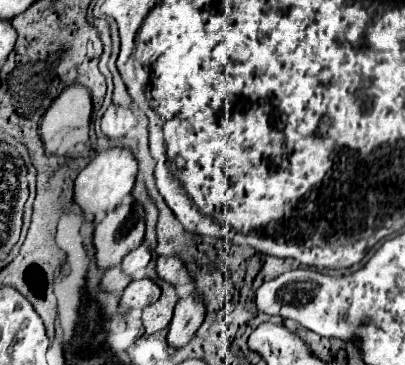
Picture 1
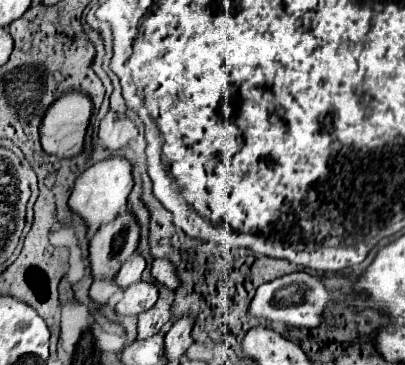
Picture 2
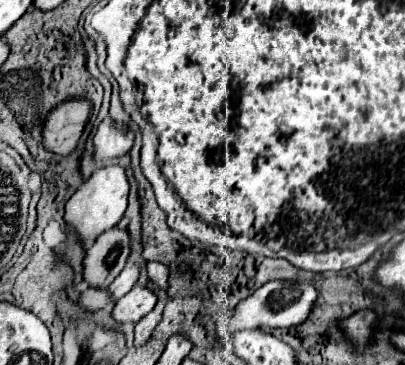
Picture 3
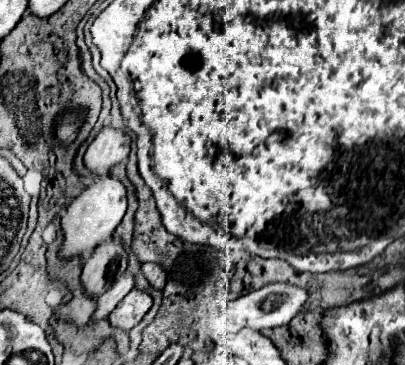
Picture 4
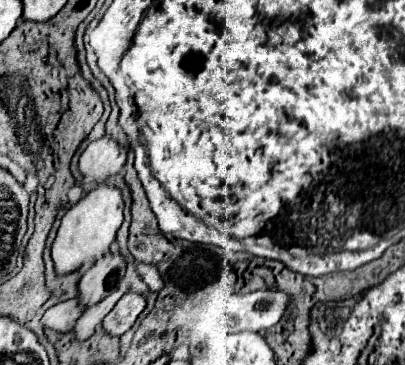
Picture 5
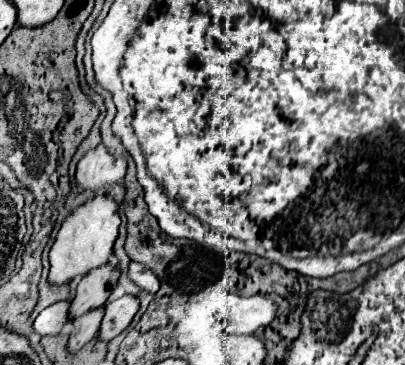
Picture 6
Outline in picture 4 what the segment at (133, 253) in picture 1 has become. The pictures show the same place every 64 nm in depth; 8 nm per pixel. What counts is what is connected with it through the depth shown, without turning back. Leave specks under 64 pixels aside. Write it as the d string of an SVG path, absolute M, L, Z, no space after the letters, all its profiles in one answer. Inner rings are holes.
M126 272L120 280L116 280L98 300L100 300L100 308L96 308L94 312L94 320L100 320L100 318L106 318L114 308L116 304L134 288L134 276L130 272Z

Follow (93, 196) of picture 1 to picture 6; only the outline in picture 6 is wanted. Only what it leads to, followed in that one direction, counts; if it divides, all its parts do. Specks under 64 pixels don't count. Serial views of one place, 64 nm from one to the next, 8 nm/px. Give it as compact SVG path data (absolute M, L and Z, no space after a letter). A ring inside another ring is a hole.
M98 194L82 206L78 206L76 210L72 210L72 214L68 214L62 222L58 236L50 248L50 284L70 282L74 276L86 274L92 268L106 264L112 254L120 222L122 220L118 214L118 204L108 194Z

